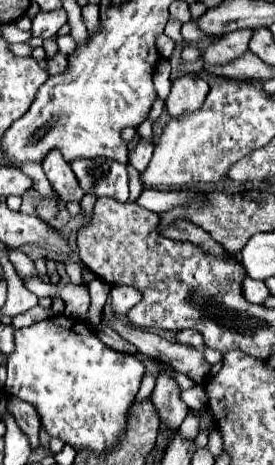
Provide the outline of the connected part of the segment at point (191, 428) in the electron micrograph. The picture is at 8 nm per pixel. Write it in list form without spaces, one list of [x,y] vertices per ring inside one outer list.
[[[188,414],[188,418],[182,422],[182,426],[178,428],[178,432],[188,440],[188,436],[190,436],[190,440],[194,440],[196,436],[198,436],[198,418],[194,416],[194,414]]]

